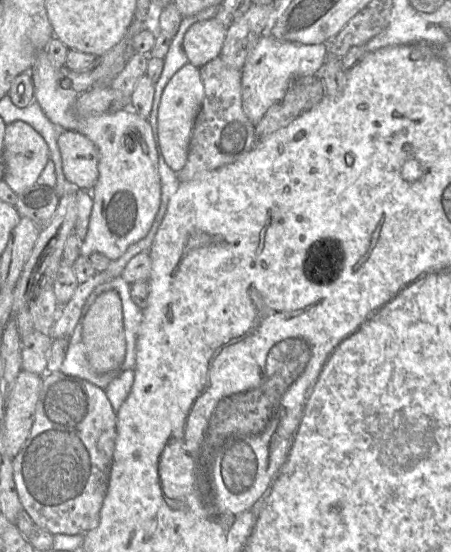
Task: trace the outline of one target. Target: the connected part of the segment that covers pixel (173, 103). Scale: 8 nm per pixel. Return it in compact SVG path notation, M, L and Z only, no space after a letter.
M191 63L182 66L163 90L158 109L158 134L165 162L175 172L186 164L196 117L204 99L204 85L200 68Z

